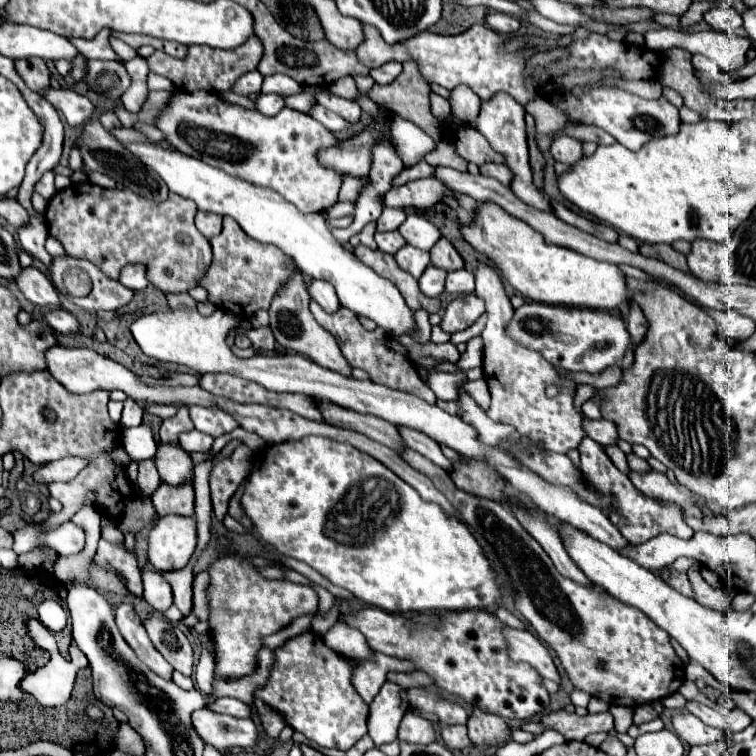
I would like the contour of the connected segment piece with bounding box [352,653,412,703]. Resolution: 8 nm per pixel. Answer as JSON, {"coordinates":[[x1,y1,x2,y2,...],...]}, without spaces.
{"coordinates":[[376,653,372,661,352,659,352,665,354,665,352,685,356,687,356,691,360,691,360,695,366,703,370,703,378,695,382,683,386,681,386,673,412,671,410,663,404,663,404,661,398,661,394,657,380,655,380,653]]}

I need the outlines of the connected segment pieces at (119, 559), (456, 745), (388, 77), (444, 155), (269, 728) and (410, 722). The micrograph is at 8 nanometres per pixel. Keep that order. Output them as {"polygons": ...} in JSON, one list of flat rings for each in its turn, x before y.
{"polygons":[[[100,539,96,551,96,563,118,573,134,595,142,595,142,577,136,551,126,549,124,543,110,543]],[[464,725,442,727,440,735,442,735,446,747,450,747,450,749,464,749,464,747,470,745,470,739,468,739,468,733,466,733]],[[390,61,390,63,382,65,380,69,370,71,370,77,372,77,376,83,380,83,380,85,388,85,388,83,392,83,400,73,402,73,402,63]],[[438,143,436,151,426,157,426,163,430,163,430,165,442,163,446,167,454,167,454,169,460,169,460,171,468,169,468,163,454,153,454,147,450,147,450,143]],[[254,699,254,707,258,711,258,717,262,721,262,729,268,737,276,737,280,735,280,731,286,727,286,723,282,723,282,719,278,719,278,715,274,715,274,711,270,711,260,699]],[[406,713,400,723,398,739,408,741,408,743,432,743,434,741,432,723,428,719,418,717,418,715]]]}

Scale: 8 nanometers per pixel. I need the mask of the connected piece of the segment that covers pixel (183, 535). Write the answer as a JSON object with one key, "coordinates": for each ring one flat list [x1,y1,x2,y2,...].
{"coordinates":[[158,517,148,533,148,559,156,571,184,569,196,549,196,521,192,517]]}

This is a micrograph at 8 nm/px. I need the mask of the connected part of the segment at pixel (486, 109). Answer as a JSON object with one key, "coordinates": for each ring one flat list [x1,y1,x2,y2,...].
{"coordinates":[[496,93,492,99,482,101,480,113,476,117,476,129,488,139,488,143,492,145,494,151,498,151,498,153,502,153,506,157,506,165,514,171,516,179,514,179,514,185,510,185,510,189,524,203,528,203,528,205,532,205,536,209,548,211,550,209,548,197,540,189,536,189,532,185,532,171,530,171,530,165,528,165,528,143,526,143,526,121,524,121,524,115,526,115,524,105,520,105,514,97,510,97,506,93]]}

